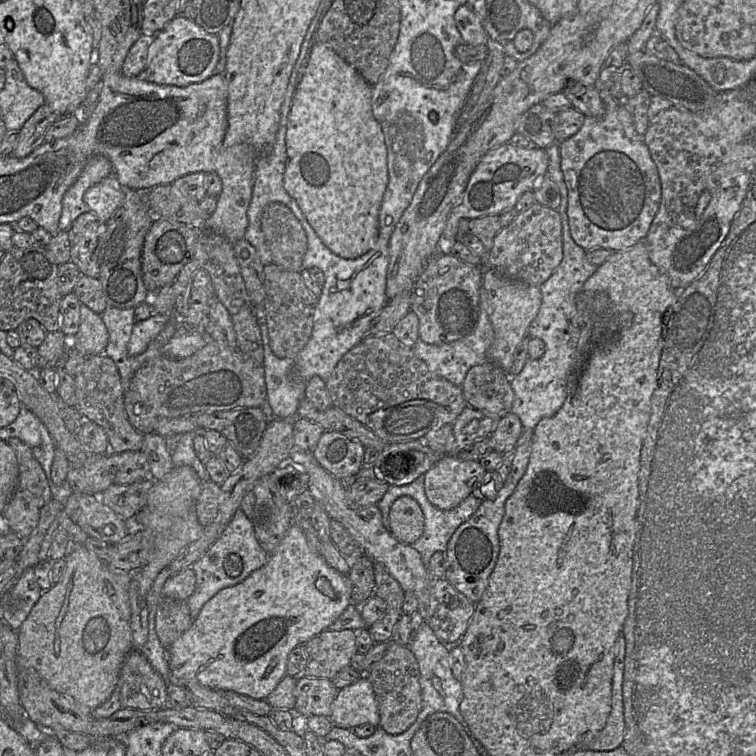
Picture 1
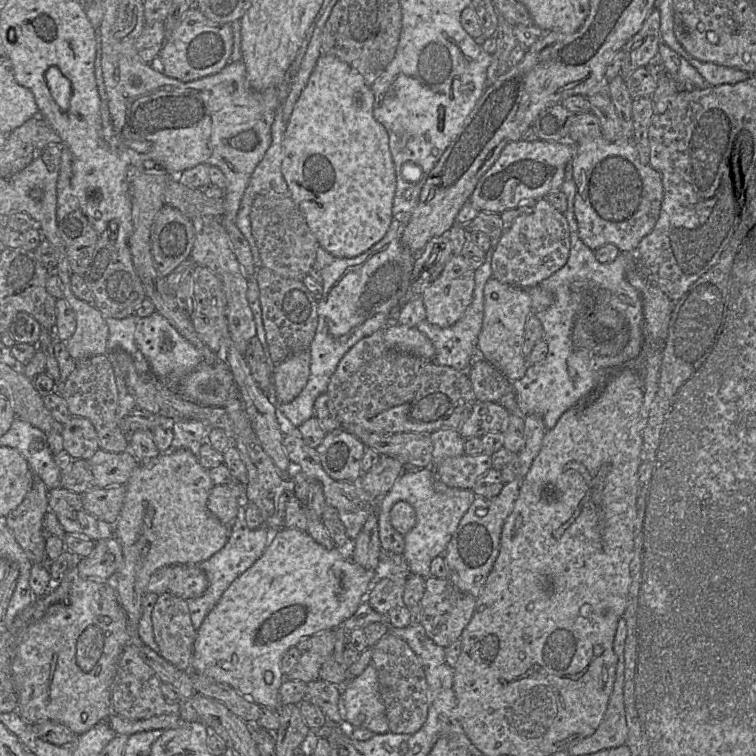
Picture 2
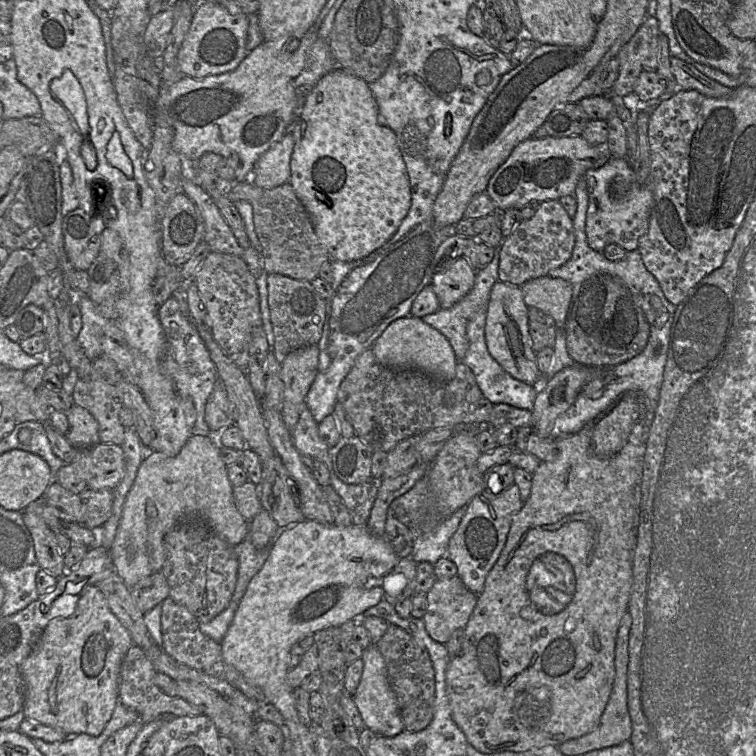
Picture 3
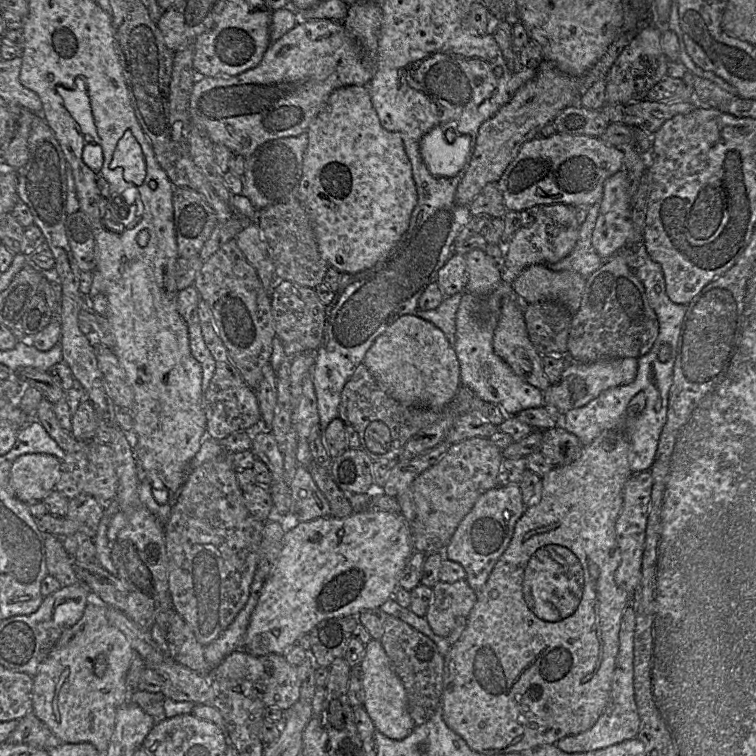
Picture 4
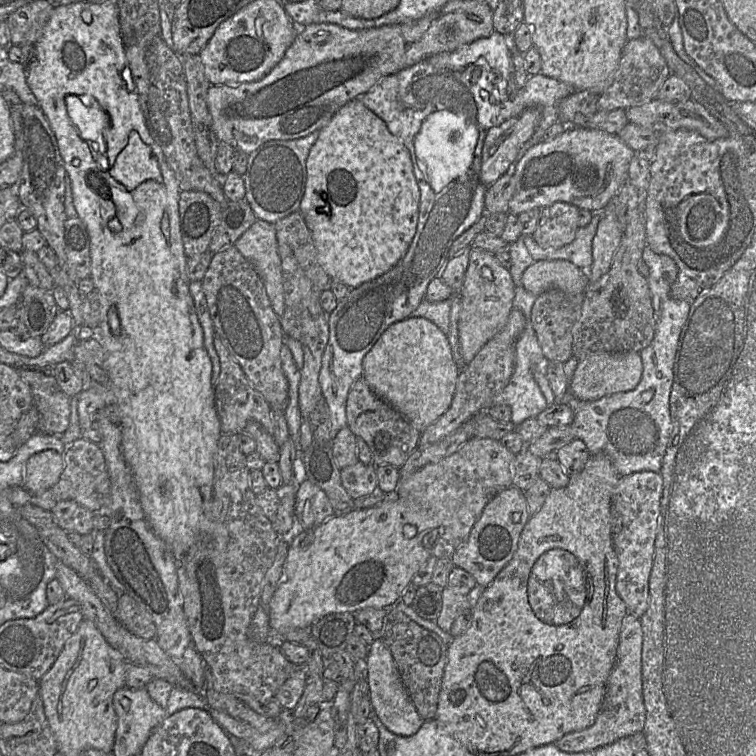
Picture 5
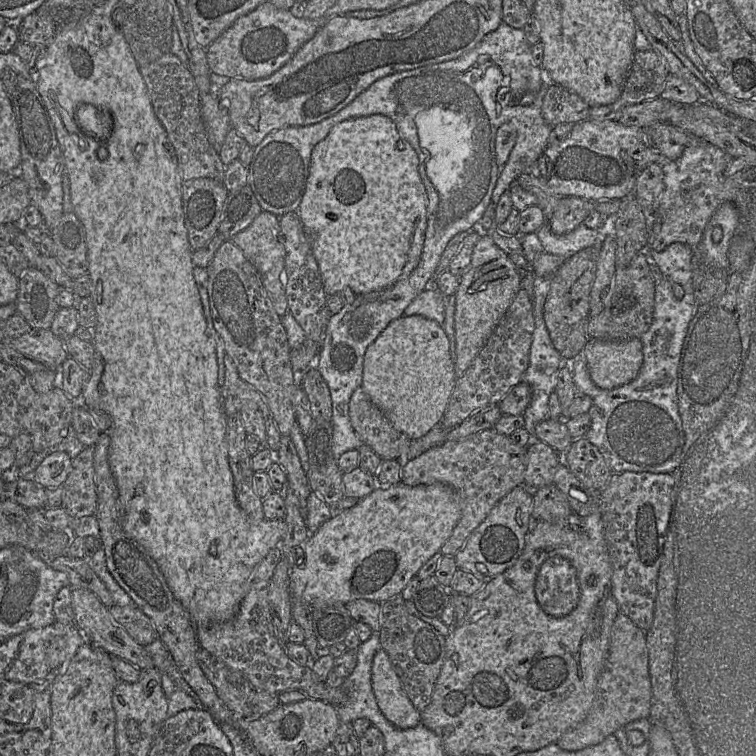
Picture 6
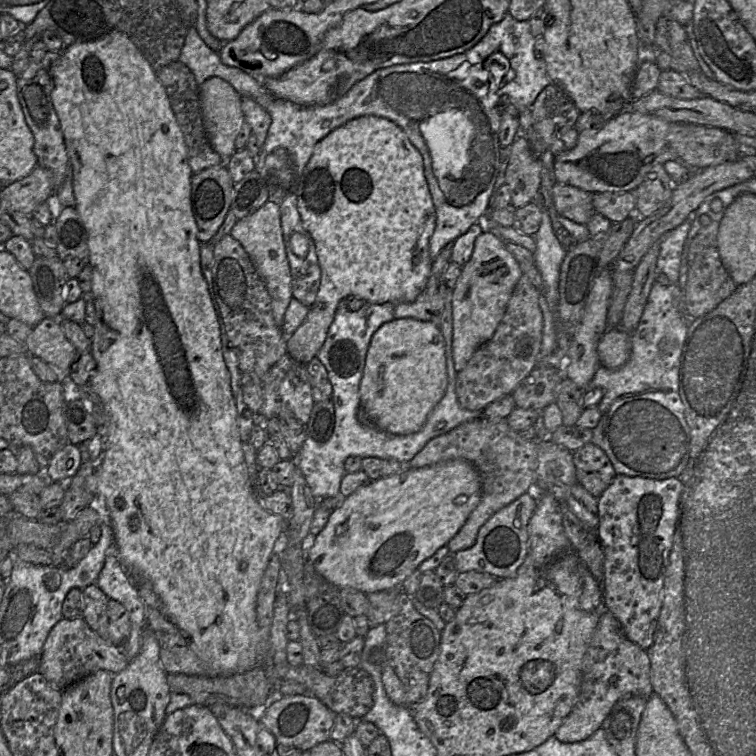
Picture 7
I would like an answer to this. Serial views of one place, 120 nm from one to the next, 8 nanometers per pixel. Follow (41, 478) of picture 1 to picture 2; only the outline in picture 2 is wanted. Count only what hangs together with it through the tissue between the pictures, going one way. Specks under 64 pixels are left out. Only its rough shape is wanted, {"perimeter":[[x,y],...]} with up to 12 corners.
{"perimeter":[[33,474],[25,499],[6,517],[33,565],[48,564],[48,491]]}

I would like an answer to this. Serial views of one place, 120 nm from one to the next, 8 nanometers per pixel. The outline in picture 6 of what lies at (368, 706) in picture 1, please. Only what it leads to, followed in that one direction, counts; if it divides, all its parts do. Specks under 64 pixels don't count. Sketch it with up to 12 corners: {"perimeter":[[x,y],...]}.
{"perimeter":[[387,653],[373,658],[371,682],[381,712],[405,730],[421,723]]}

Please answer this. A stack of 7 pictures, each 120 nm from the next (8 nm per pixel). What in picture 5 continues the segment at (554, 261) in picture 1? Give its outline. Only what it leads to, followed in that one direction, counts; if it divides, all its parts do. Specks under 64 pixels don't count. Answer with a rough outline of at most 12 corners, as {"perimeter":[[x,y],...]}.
{"perimeter":[[566,202],[540,208],[531,234],[541,248],[573,241],[580,209]]}

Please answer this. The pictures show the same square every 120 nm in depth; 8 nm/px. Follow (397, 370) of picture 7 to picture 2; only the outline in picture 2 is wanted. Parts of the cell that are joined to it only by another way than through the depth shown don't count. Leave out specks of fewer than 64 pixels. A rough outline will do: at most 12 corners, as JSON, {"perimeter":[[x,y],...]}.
{"perimeter":[[389,324],[390,348],[432,361],[435,347],[416,327]]}

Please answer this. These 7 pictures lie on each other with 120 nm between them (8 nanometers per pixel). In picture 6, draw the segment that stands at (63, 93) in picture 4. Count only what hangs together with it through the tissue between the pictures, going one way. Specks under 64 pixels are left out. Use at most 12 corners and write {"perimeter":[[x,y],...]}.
{"perimeter":[[80,104],[75,119],[82,131],[101,141],[112,132],[107,109]]}

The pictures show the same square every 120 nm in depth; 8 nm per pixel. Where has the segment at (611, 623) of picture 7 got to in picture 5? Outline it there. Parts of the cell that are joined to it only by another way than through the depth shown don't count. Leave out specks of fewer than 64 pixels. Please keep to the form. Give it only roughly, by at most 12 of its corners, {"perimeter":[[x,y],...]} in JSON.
{"perimeter":[[640,619],[622,621],[601,709],[565,734],[564,752],[643,731]]}

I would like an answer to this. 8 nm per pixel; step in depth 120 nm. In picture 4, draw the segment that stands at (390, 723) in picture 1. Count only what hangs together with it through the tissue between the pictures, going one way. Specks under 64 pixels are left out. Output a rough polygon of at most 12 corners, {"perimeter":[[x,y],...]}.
{"perimeter":[[389,615],[379,639],[415,727],[441,704],[444,657]]}

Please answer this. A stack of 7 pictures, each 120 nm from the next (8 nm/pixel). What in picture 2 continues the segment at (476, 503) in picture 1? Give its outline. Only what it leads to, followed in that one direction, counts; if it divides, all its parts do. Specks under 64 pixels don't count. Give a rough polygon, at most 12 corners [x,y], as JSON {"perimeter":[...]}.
{"perimeter":[[433,466],[406,468],[379,500],[379,539],[390,511],[416,512],[405,536],[411,574],[427,579],[475,500],[448,487]]}

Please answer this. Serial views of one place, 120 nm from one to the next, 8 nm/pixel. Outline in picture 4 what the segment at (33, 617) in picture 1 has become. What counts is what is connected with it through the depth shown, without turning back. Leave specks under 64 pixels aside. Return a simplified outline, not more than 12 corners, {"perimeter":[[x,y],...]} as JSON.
{"perimeter":[[90,592],[33,676],[61,744],[105,752],[135,654]]}

